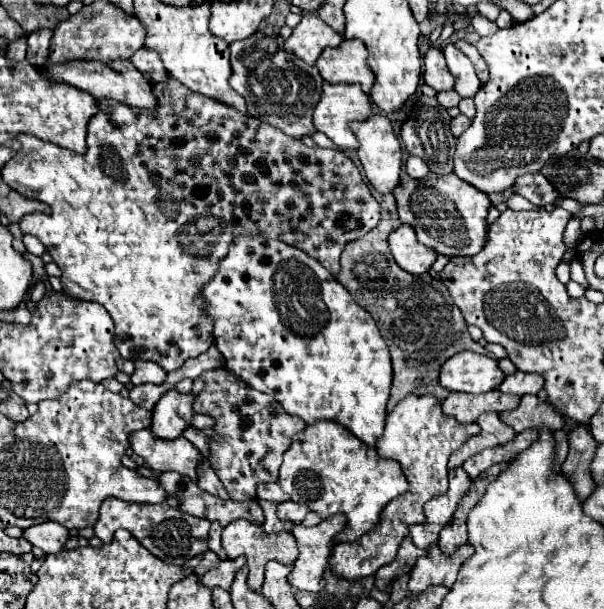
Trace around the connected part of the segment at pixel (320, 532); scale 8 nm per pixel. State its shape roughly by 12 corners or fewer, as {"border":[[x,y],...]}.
{"border":[[345,515],[315,527],[295,525],[299,557],[289,573],[295,589],[325,587],[329,543]]}

